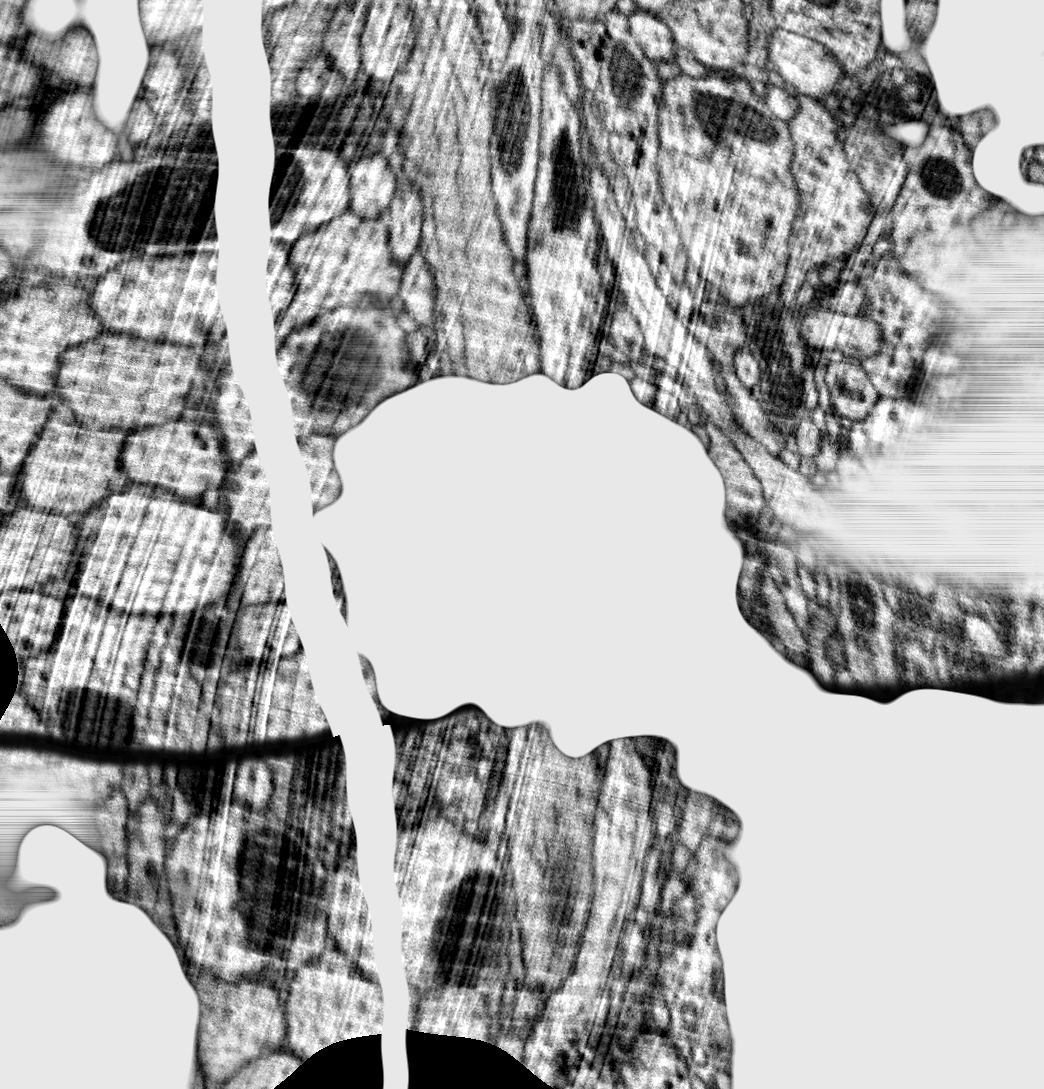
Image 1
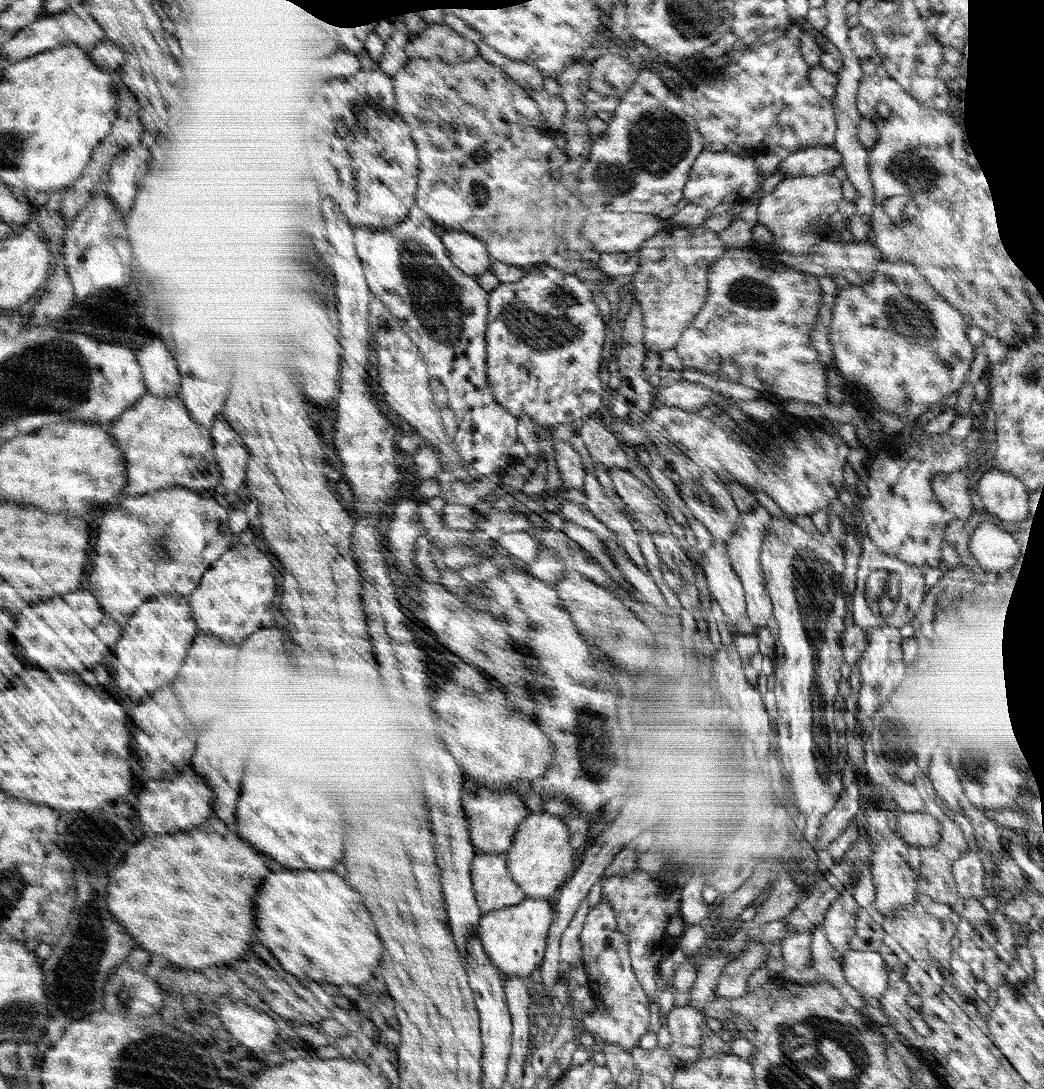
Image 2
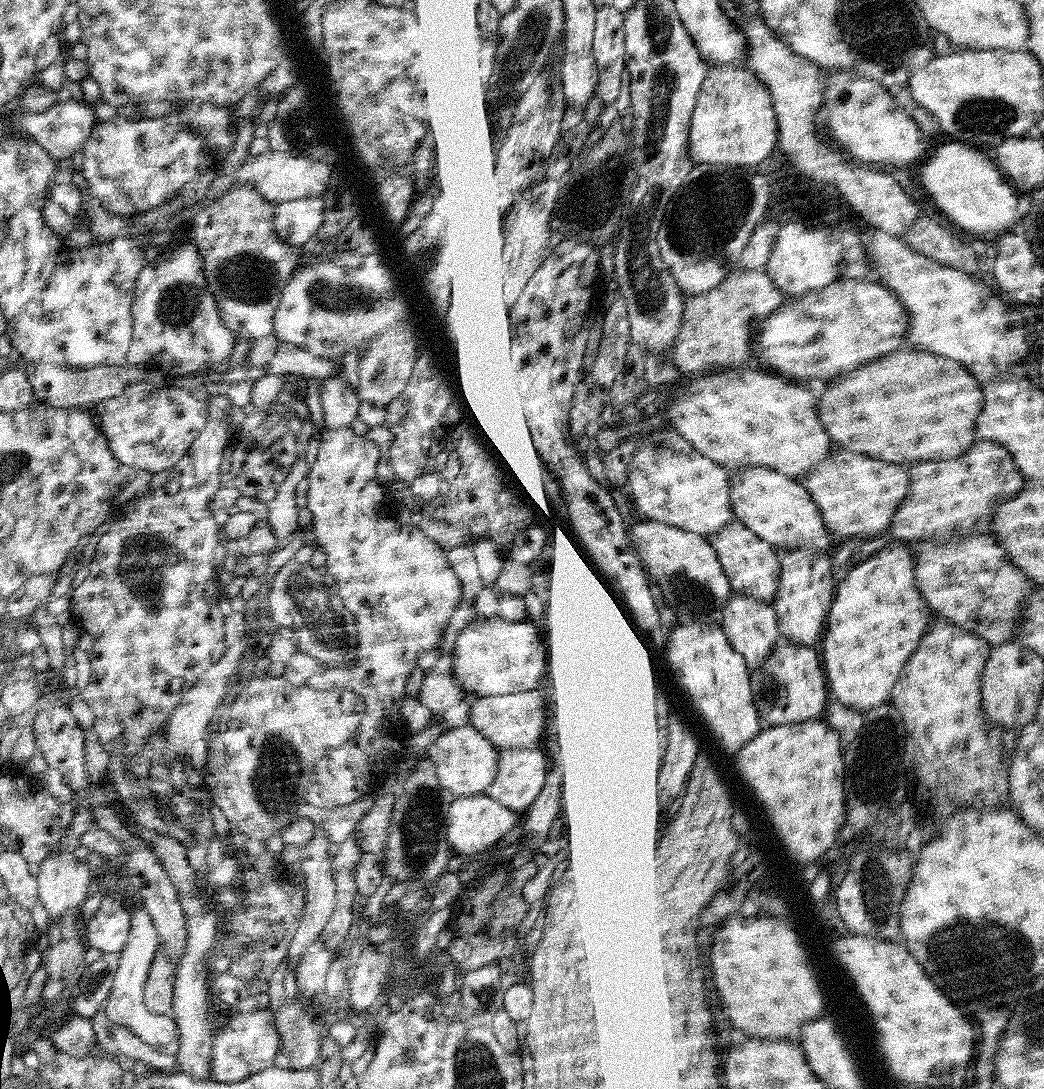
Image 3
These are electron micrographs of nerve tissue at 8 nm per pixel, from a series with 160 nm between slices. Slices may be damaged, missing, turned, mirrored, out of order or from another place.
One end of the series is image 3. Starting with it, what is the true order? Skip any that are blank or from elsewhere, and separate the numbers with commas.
3, 2, 1

